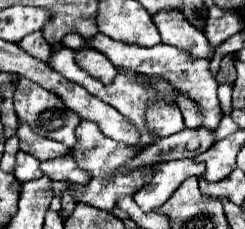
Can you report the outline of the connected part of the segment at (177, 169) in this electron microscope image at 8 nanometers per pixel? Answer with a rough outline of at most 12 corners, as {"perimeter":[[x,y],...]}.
{"perimeter":[[193,158],[163,162],[151,182],[133,194],[143,212],[165,204],[189,178],[205,164]]}

